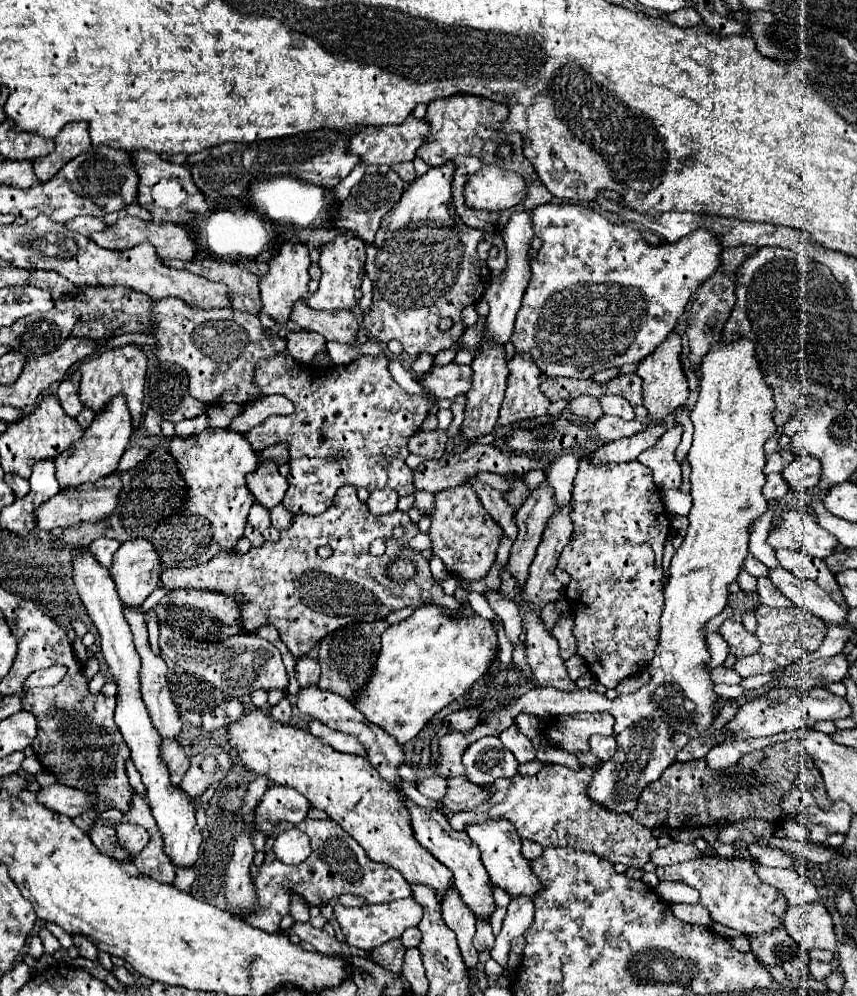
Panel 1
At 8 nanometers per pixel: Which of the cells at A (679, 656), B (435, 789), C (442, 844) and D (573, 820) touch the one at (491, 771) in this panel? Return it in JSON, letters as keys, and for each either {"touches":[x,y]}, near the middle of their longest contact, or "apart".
{"A":{"touches":[467,748]},"B":"apart","C":"apart","D":{"touches":[501,778]}}

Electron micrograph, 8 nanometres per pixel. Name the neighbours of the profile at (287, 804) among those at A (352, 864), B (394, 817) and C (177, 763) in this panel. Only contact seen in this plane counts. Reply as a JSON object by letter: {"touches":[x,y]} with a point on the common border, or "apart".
{"A":{"touches":[286,820]},"B":{"touches":[295,790]},"C":"apart"}

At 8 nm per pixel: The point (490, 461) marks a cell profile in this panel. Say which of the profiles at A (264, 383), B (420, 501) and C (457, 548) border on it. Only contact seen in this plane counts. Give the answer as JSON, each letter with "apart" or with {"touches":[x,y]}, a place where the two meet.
{"A":{"touches":[413,480]},"B":{"touches":[427,490]},"C":{"touches":[451,487]}}

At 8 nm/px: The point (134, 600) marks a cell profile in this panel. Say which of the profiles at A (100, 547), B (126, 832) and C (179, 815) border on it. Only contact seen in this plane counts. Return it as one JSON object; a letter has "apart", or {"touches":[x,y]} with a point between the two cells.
{"A":{"touches":[113,555]},"B":"apart","C":{"touches":[116,588]}}

